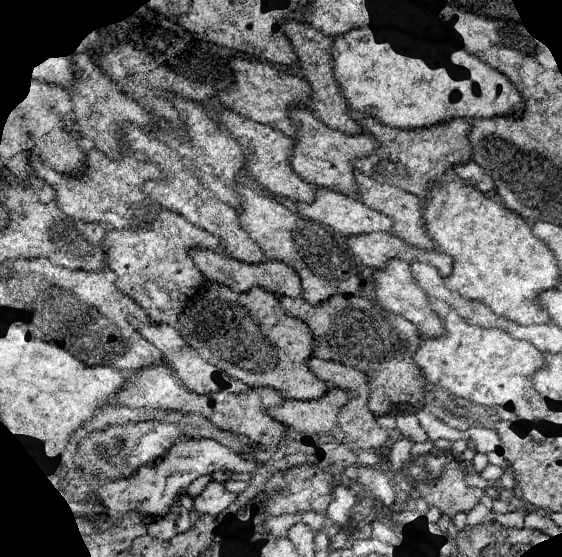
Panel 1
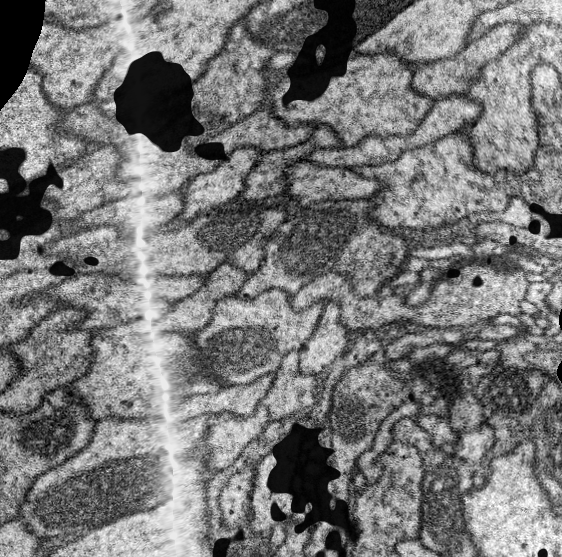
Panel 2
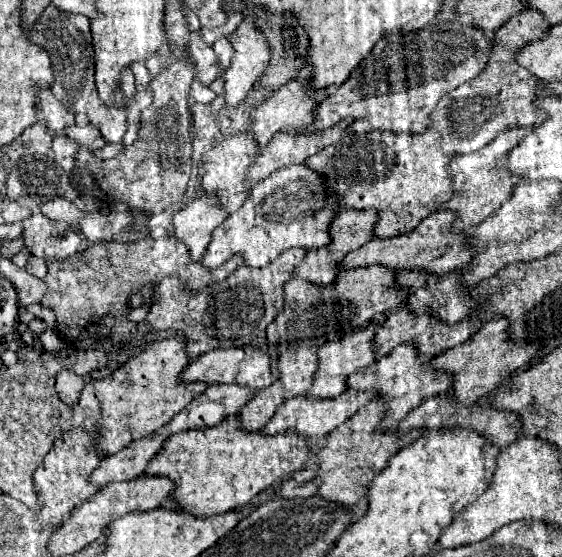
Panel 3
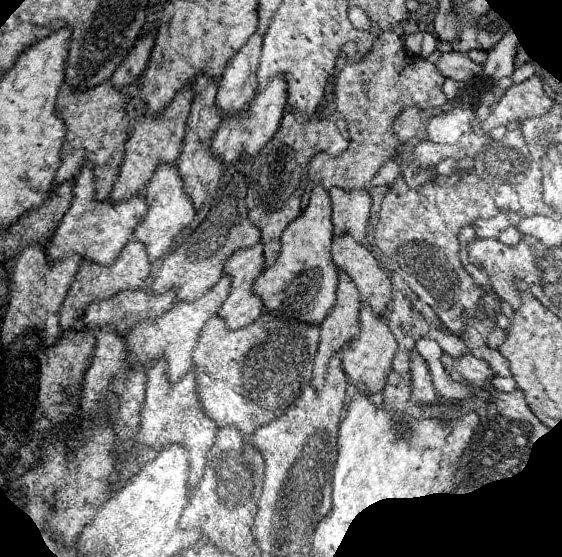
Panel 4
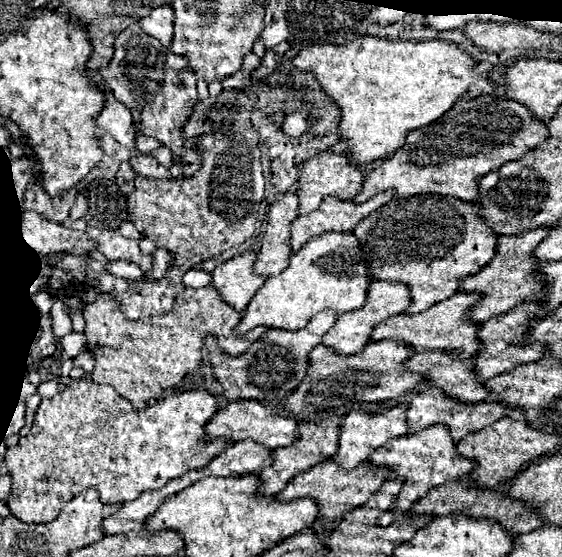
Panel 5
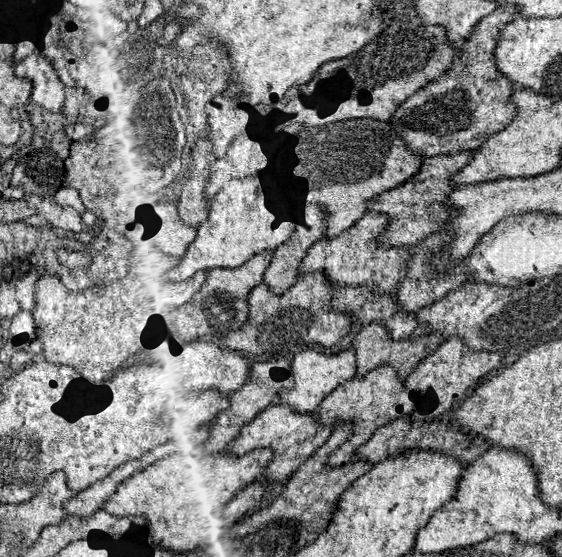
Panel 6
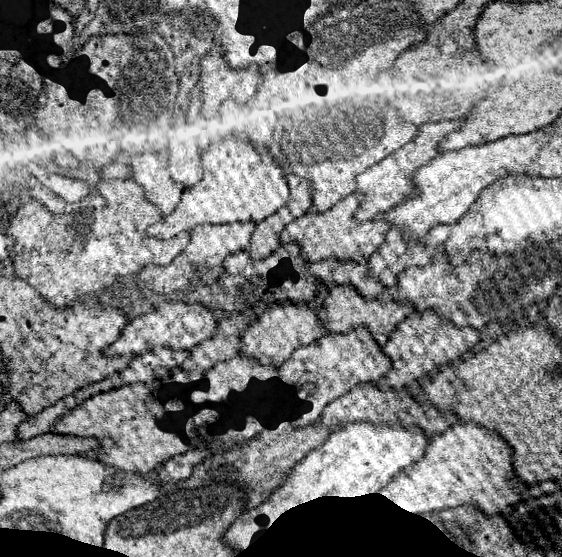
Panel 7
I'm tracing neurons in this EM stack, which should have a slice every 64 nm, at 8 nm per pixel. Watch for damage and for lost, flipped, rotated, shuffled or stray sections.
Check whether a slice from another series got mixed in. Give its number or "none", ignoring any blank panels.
none

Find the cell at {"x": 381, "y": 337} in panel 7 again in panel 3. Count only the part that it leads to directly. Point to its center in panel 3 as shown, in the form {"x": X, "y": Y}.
{"x": 427, "y": 333}

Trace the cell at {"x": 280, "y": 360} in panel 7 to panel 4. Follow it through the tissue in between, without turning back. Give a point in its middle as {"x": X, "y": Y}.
{"x": 170, "y": 211}

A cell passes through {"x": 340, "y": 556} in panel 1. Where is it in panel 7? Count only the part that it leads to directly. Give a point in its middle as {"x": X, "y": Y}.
{"x": 30, "y": 76}

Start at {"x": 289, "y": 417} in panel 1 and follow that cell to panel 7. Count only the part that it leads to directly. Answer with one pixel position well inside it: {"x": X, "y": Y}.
{"x": 152, "y": 172}

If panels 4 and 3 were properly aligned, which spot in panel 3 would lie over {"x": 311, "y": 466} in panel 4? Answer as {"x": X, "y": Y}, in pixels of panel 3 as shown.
{"x": 378, "y": 78}

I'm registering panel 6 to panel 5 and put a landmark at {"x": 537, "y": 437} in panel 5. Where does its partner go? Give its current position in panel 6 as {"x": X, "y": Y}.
{"x": 487, "y": 353}

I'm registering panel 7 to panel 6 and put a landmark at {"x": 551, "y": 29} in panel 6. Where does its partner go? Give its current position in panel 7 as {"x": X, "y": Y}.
{"x": 542, "y": 11}

